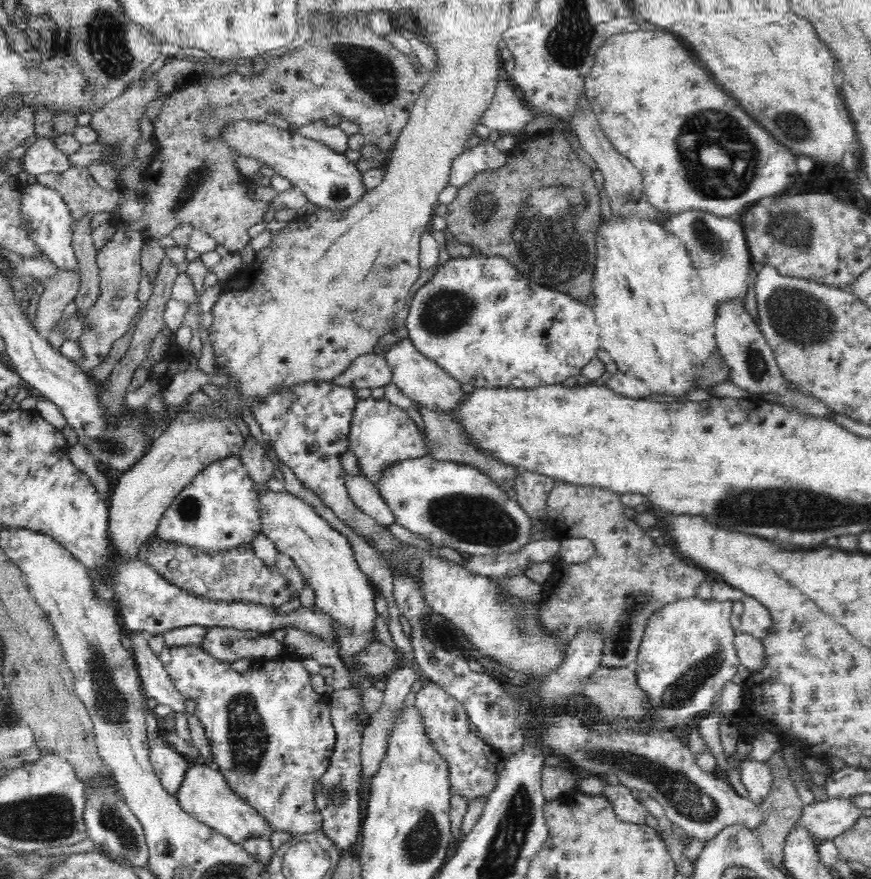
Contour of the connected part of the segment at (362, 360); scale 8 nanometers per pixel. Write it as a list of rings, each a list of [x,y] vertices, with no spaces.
[[[371,353],[360,355],[351,362],[351,365],[340,374],[334,377],[331,382],[336,385],[344,385],[361,388],[374,388],[384,386],[392,380],[394,371],[392,365],[383,354]]]

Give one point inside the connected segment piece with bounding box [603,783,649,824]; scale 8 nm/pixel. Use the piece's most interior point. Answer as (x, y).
(627, 808)

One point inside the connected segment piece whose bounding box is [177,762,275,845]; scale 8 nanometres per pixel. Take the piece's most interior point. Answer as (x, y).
(205, 794)

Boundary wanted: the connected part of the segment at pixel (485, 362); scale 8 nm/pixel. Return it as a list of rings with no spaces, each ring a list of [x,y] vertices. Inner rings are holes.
[[[477,253],[470,257],[458,257],[449,259],[445,264],[438,267],[435,274],[423,286],[418,288],[410,312],[406,320],[406,327],[409,332],[409,338],[424,356],[436,361],[440,367],[444,368],[448,374],[451,374],[461,383],[471,384],[478,389],[487,388],[532,388],[535,386],[553,385],[562,383],[570,376],[578,376],[582,368],[590,362],[600,349],[599,346],[599,326],[596,322],[596,313],[594,309],[587,306],[584,301],[576,300],[570,295],[560,291],[544,288],[544,286],[535,286],[532,282],[524,278],[524,275],[503,257],[486,257]]]

